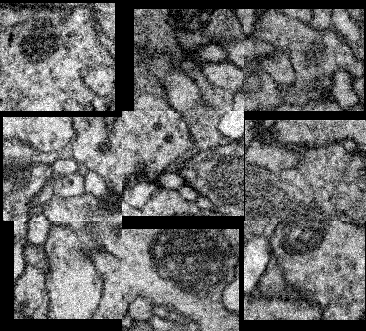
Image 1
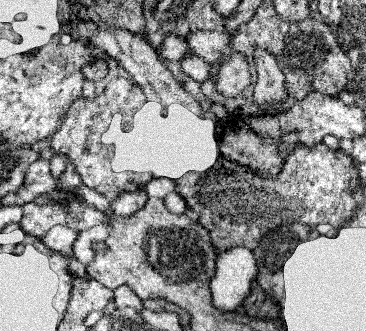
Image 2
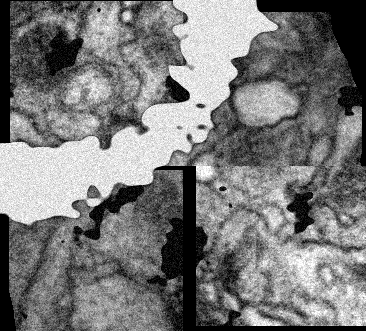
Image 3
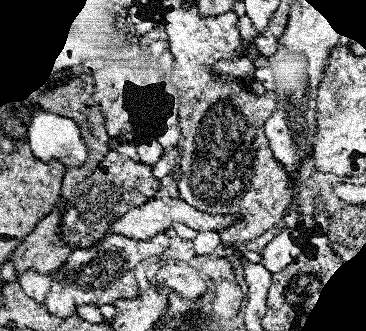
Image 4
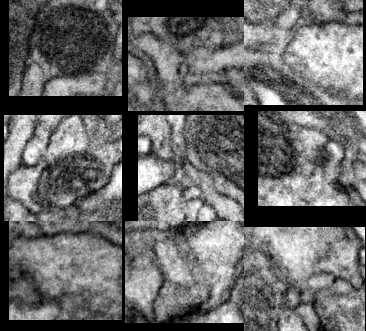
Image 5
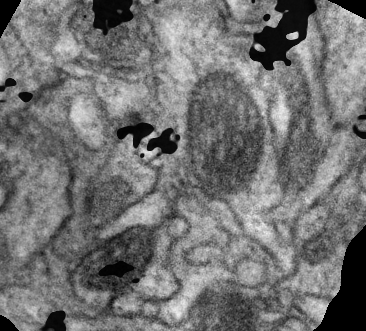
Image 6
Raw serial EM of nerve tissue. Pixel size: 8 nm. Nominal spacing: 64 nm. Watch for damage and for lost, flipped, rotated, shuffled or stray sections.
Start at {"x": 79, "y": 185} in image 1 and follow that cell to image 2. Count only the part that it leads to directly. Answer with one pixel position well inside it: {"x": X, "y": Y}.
{"x": 40, "y": 178}

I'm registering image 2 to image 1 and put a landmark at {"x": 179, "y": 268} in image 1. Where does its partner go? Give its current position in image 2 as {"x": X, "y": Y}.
{"x": 165, "y": 262}

